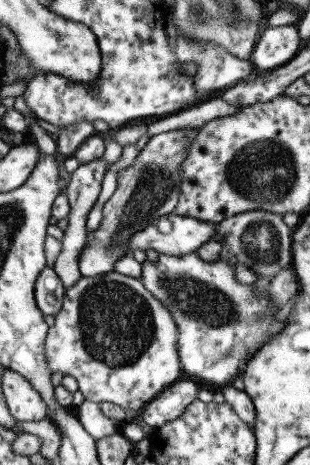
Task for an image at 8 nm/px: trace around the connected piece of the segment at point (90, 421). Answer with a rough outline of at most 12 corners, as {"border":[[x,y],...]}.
{"border":[[85,399],[75,415],[96,440],[119,431],[97,403]]}

